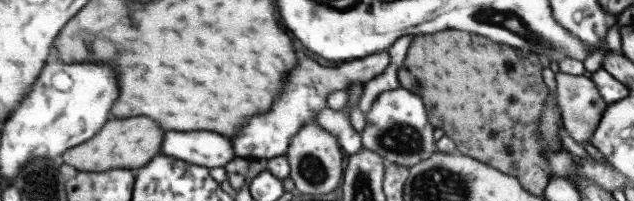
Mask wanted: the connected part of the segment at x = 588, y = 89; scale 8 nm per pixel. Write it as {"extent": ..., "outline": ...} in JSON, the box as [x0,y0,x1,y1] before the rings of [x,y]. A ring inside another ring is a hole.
{"extent":[554,71,606,144],"outline":[[[561,71],[554,74],[556,102],[567,134],[578,144],[588,142],[606,107],[590,78]]]}

